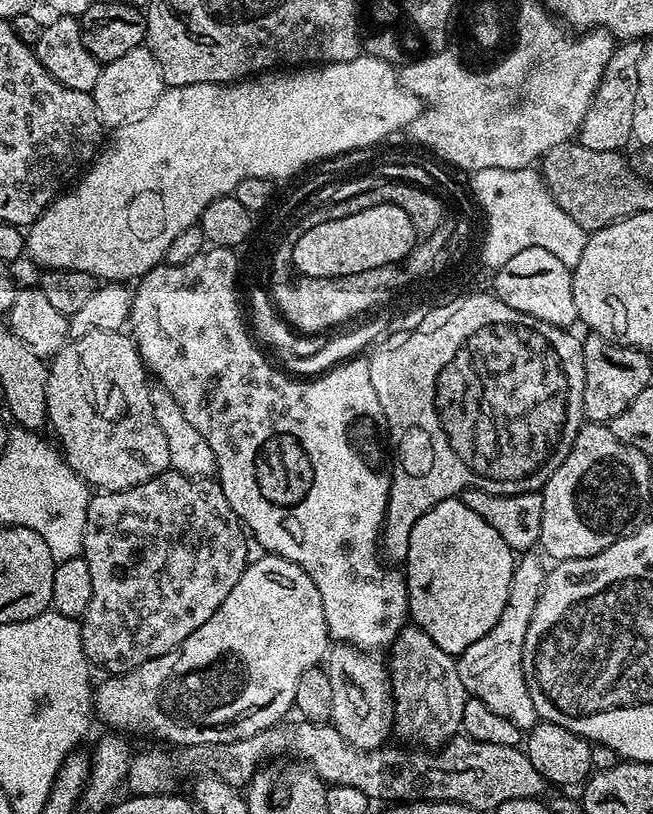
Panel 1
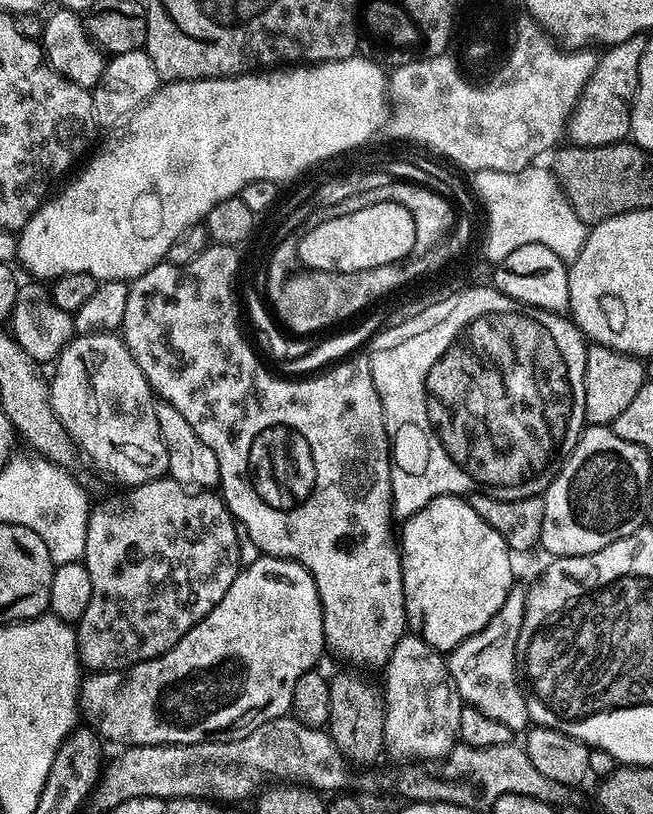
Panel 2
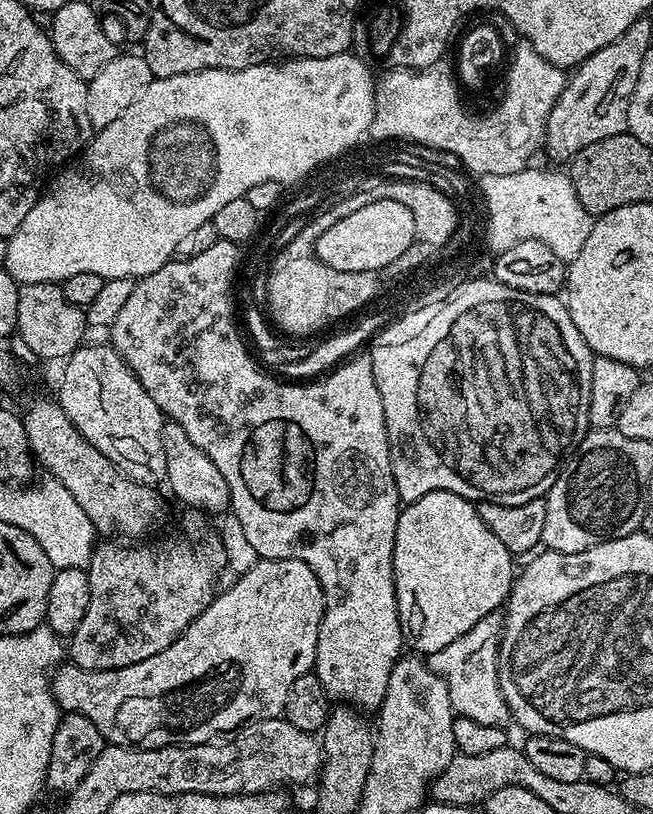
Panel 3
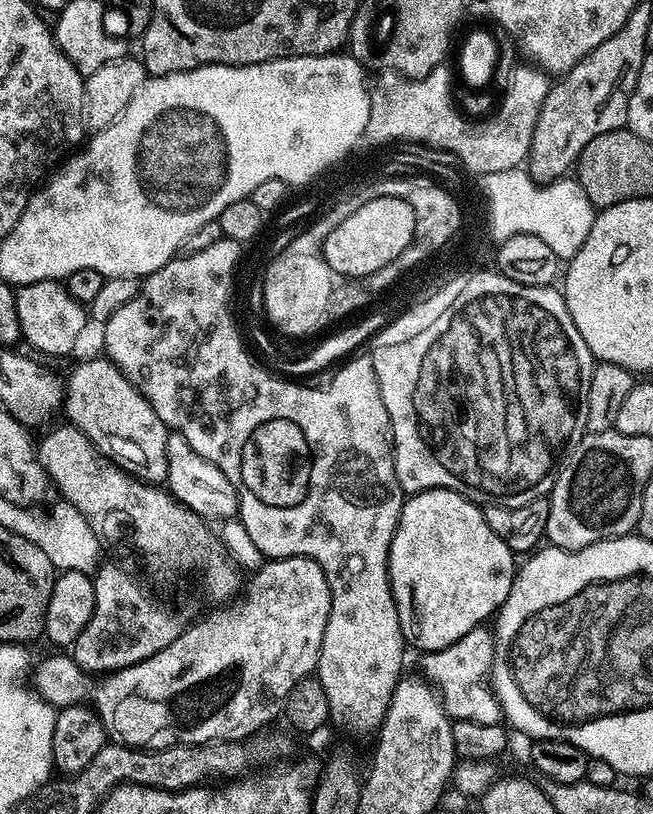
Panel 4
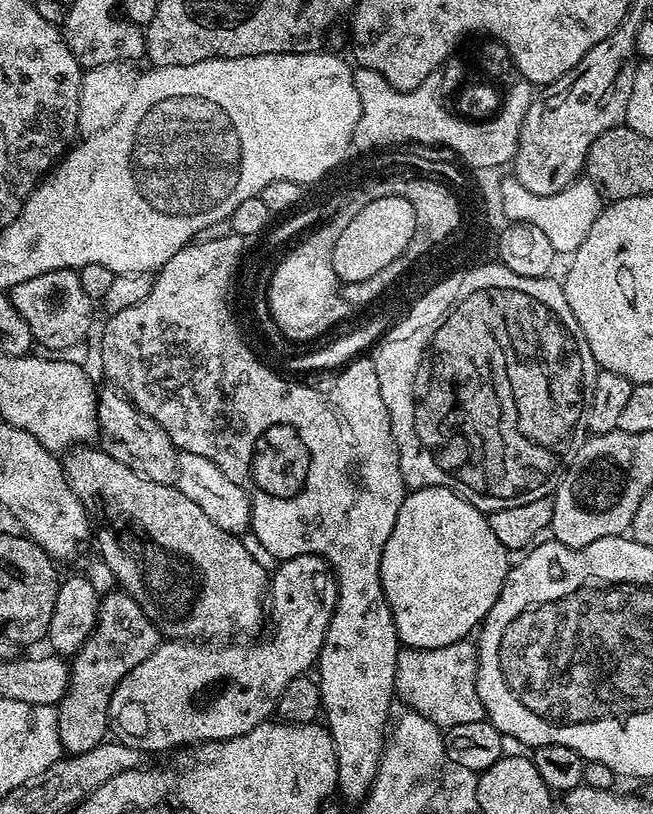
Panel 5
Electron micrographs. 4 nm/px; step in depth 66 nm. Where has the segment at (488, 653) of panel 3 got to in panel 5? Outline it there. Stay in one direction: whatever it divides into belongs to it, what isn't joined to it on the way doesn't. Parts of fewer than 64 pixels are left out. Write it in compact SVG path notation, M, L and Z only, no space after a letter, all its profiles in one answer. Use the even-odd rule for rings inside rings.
M468 638L437 648L401 647L396 666L396 696L404 699L411 711L422 714L441 730L485 719L476 685L476 647Z

